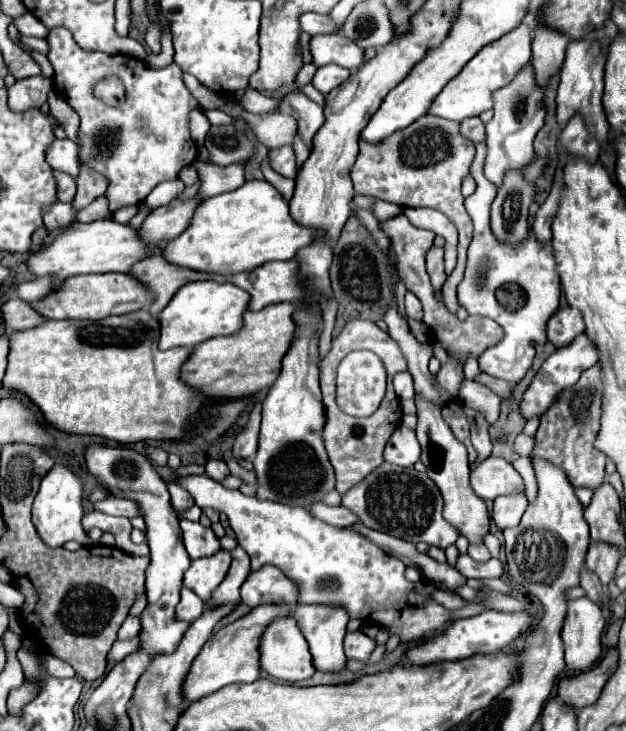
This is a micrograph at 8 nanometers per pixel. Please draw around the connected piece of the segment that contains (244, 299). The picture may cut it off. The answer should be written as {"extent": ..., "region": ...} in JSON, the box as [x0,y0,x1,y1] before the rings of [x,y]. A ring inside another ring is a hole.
{"extent":[159,281,251,347],"region":[[[193,281],[173,295],[169,305],[161,313],[161,339],[159,347],[195,347],[207,339],[219,335],[233,335],[243,327],[243,313],[247,311],[251,295],[233,283]]]}

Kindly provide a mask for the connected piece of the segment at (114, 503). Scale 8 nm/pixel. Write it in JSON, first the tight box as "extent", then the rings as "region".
{"extent":[95,495,141,519],"region":[[[109,495],[105,501],[95,503],[95,509],[103,511],[107,515],[119,515],[119,517],[127,517],[127,519],[141,517],[141,507],[137,501],[115,497],[115,495]]]}

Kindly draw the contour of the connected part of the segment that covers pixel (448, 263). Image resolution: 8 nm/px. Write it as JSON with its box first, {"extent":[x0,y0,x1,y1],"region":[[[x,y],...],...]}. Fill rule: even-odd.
{"extent":[403,209,457,277],"region":[[[405,209],[403,213],[415,227],[431,229],[433,233],[445,237],[445,275],[449,277],[457,265],[457,229],[453,223],[435,209]]]}

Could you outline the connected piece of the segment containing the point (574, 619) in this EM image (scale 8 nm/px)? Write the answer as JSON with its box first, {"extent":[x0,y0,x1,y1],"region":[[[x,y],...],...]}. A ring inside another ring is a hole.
{"extent":[563,597,607,675],"region":[[[581,597],[569,601],[569,613],[563,625],[565,643],[565,663],[569,675],[579,671],[589,671],[603,655],[601,635],[605,631],[607,619],[591,599]]]}

